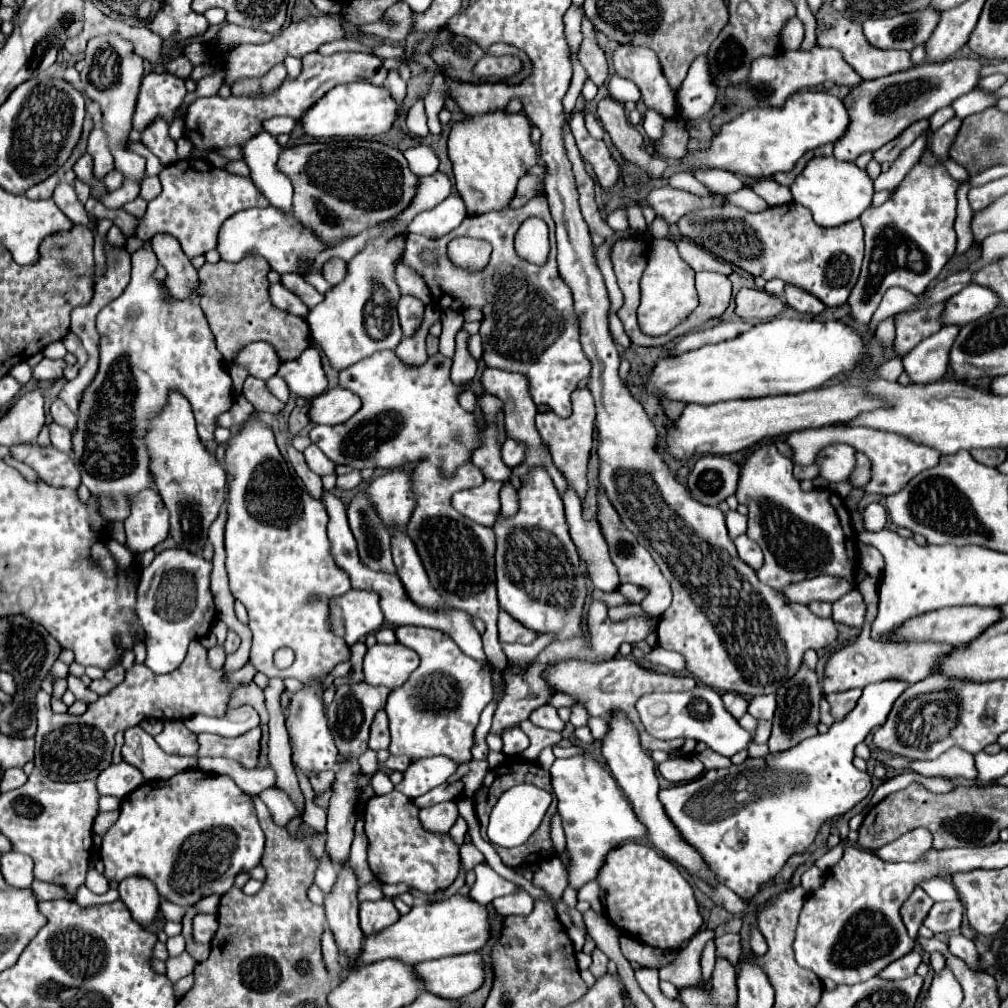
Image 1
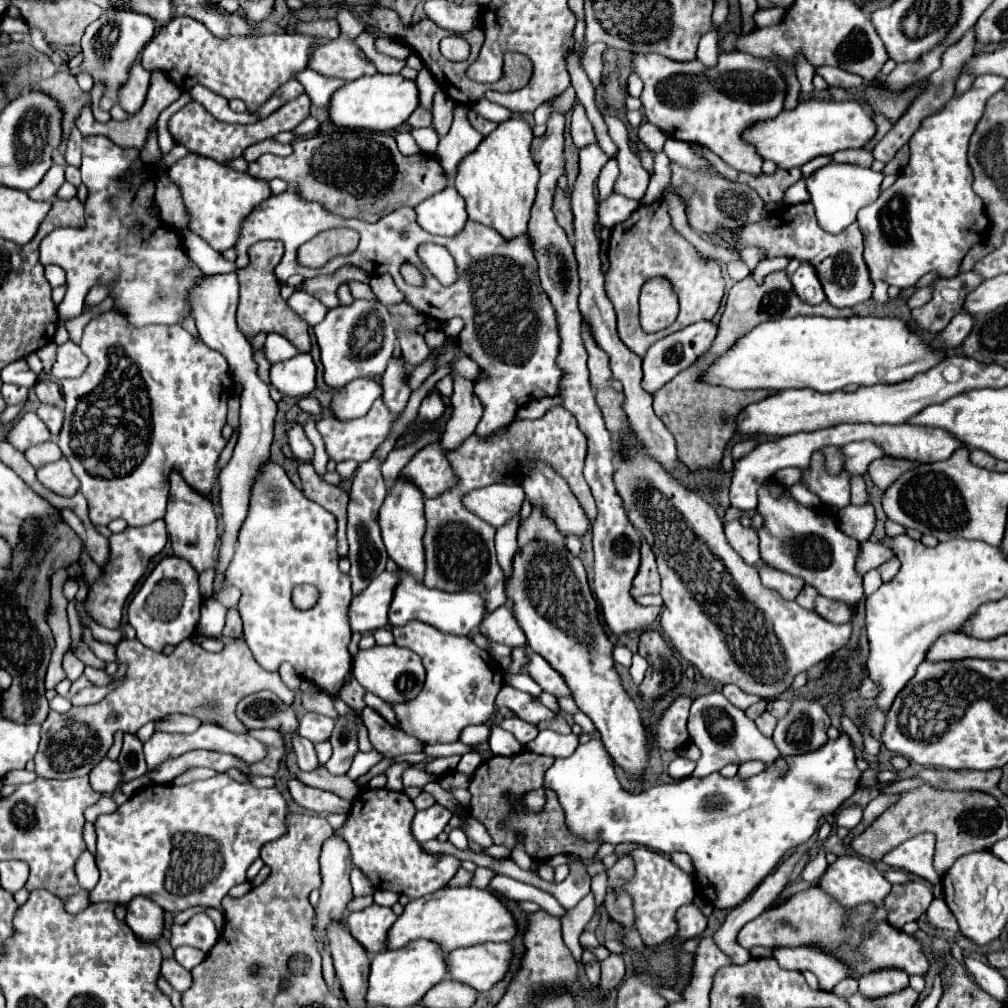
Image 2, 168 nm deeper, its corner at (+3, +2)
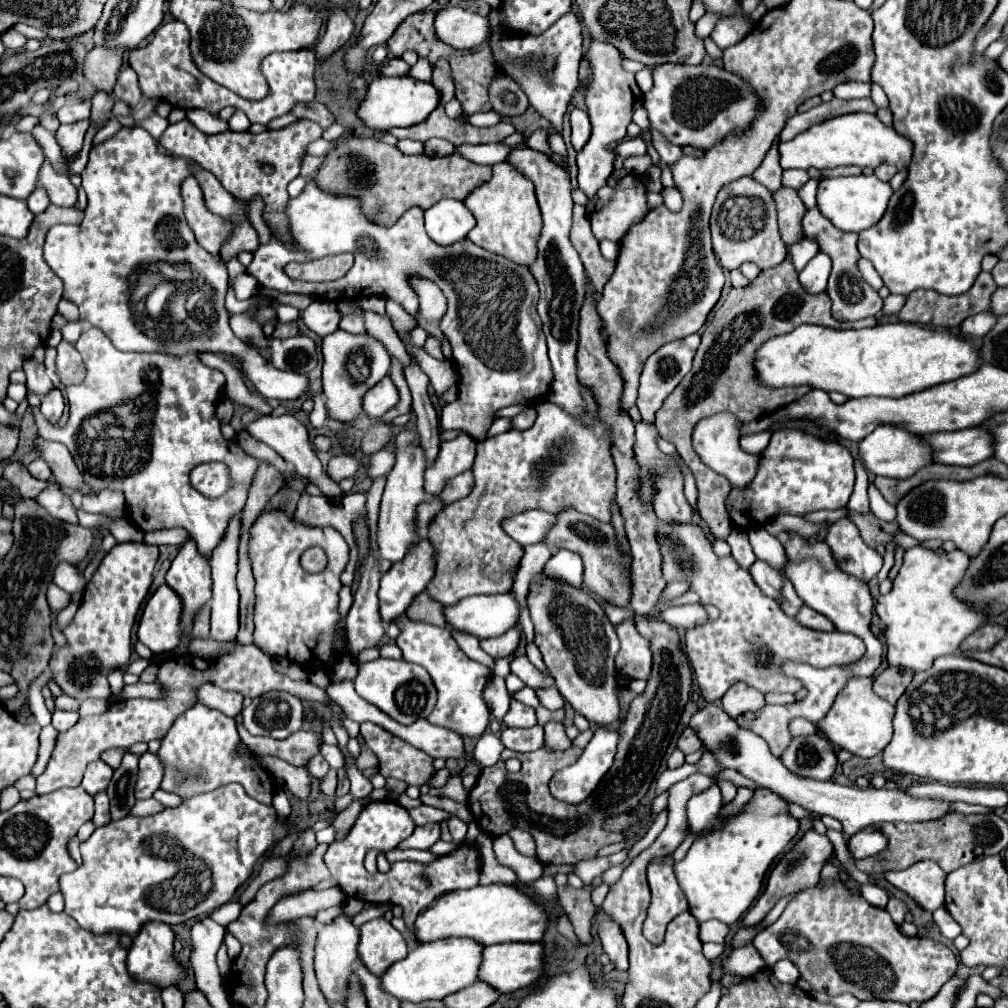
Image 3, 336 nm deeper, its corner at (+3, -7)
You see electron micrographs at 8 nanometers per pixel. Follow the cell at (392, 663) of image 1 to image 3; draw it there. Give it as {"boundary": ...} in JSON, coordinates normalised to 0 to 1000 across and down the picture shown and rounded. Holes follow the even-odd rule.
{"boundary":[[[375,653],[369,657],[357,659],[355,671],[351,675],[351,683],[355,690],[379,702],[379,706],[383,706],[387,712],[395,714],[397,718],[409,718],[417,712],[423,712],[433,698],[433,683],[429,679],[427,669],[419,661],[403,655]]]}

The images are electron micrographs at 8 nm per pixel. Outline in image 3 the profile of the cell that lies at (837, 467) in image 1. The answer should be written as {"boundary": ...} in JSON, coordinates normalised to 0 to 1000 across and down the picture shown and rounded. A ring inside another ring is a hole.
{"boundary":[[[871,423],[865,431],[853,437],[851,454],[855,456],[857,464],[867,472],[881,472],[881,474],[901,474],[913,464],[925,460],[925,452],[919,440],[913,438],[913,433],[903,431],[895,425],[887,423]]]}

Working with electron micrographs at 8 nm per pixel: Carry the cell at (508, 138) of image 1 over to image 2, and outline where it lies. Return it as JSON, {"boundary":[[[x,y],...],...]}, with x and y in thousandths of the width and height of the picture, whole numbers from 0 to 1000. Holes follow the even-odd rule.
{"boundary":[[[504,118],[454,164],[450,178],[454,191],[462,199],[464,217],[490,225],[500,237],[512,237],[524,229],[534,182],[534,166],[526,158],[526,140],[526,124],[518,118]]]}

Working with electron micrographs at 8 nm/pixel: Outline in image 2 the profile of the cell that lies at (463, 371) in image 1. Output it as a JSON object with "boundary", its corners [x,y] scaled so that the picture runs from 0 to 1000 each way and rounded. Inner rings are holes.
{"boundary":[[[450,374],[450,390],[446,394],[448,400],[448,414],[444,416],[438,432],[438,445],[450,447],[454,445],[472,426],[478,414],[478,400],[468,388],[468,378]]]}

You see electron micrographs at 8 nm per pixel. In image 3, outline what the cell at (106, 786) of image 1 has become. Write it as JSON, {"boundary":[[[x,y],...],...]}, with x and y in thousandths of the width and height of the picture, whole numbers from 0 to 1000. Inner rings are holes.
{"boundary":[[[95,754],[91,756],[87,762],[85,762],[85,768],[83,768],[83,774],[81,774],[81,782],[93,790],[97,786],[103,786],[109,778],[109,770],[113,768],[113,764],[101,756],[101,754]]]}

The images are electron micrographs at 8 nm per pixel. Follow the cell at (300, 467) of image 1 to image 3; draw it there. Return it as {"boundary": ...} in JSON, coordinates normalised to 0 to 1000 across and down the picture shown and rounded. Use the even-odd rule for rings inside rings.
{"boundary":[[[345,488],[339,492],[337,502],[335,498],[323,494],[323,492],[310,492],[310,490],[300,490],[296,496],[294,504],[294,514],[302,520],[308,522],[329,522],[337,526],[341,536],[347,542],[347,558],[343,560],[337,575],[339,579],[349,579],[353,560],[355,560],[355,542],[349,530],[349,518],[361,510],[363,504],[363,490],[359,488]]]}

